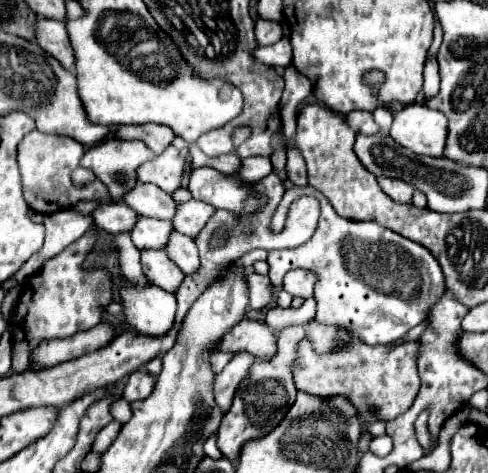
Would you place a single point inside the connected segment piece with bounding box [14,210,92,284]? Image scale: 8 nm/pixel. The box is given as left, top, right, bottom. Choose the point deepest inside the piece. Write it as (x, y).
(62, 228)

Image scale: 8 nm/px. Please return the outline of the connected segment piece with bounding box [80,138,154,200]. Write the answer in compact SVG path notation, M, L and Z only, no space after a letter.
M104 140L88 148L80 160L82 168L90 168L94 176L108 186L116 200L122 198L126 188L134 186L136 168L144 160L152 160L154 154L140 140Z

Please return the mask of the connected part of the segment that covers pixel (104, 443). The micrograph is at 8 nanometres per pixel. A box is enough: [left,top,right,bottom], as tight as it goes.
[92,422,120,454]

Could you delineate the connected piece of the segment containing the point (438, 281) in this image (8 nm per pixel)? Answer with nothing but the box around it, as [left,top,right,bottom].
[268,186,448,344]

